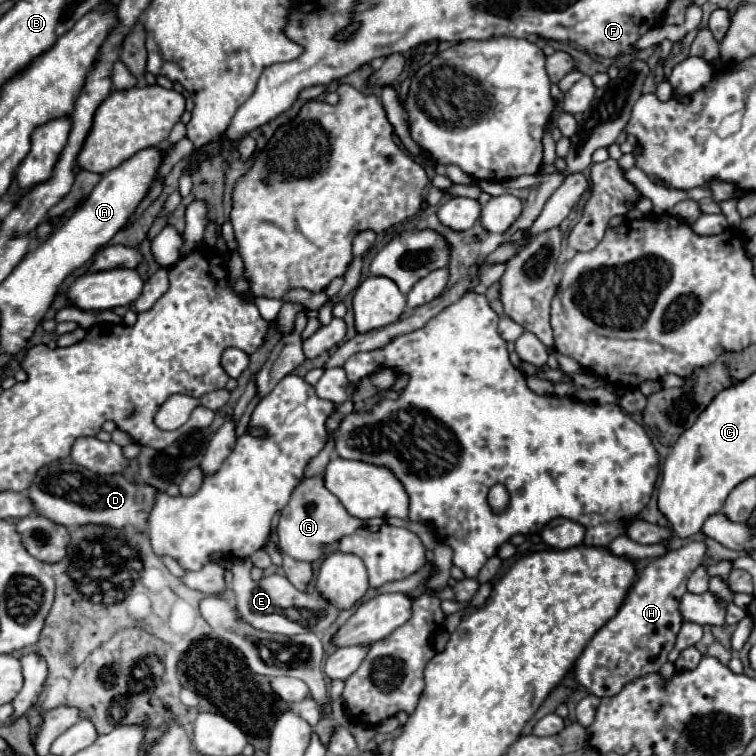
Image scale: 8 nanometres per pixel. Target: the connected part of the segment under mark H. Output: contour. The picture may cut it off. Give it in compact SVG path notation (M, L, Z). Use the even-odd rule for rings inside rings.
M690 541L684 547L652 559L630 587L618 613L592 637L574 671L576 681L596 697L614 697L628 681L644 673L660 671L680 631L682 617L678 611L680 597L686 593L686 581L706 559L706 543Z

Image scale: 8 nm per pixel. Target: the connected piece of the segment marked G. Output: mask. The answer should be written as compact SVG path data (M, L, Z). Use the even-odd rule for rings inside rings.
M314 475L314 477L304 477L292 491L290 501L286 503L286 507L280 511L280 521L278 521L278 547L298 559L298 561L316 561L322 557L322 547L340 541L342 537L346 537L348 533L354 533L358 527L362 527L362 521L352 517L344 505L340 503L340 499L336 495L332 495L326 487L324 487L324 477L322 475Z

